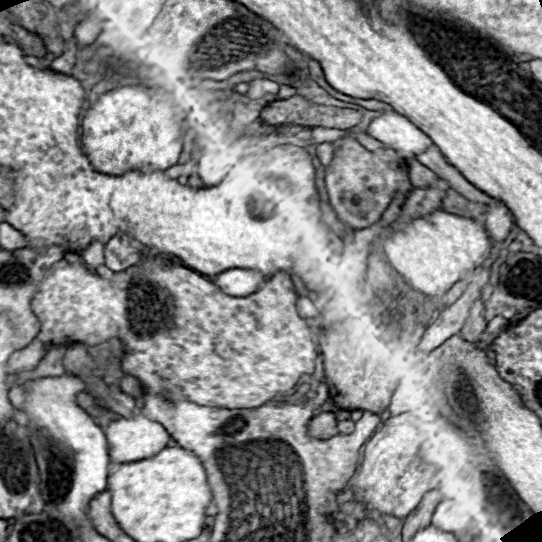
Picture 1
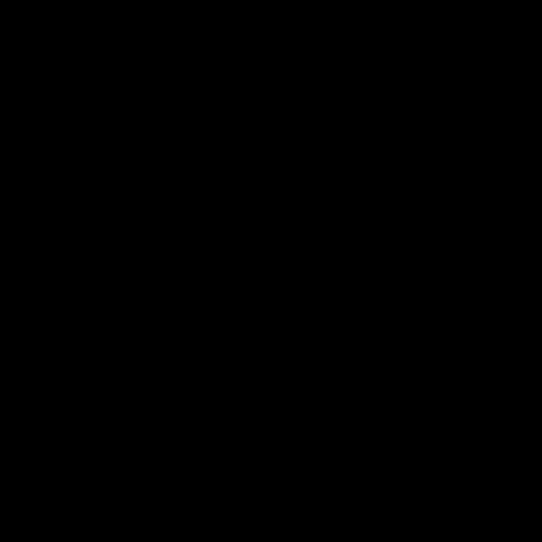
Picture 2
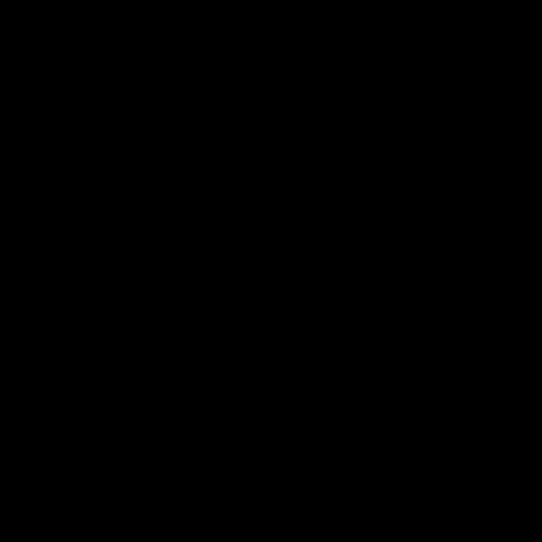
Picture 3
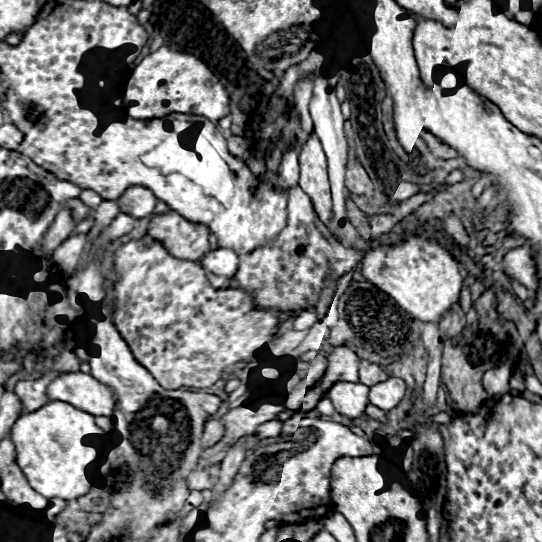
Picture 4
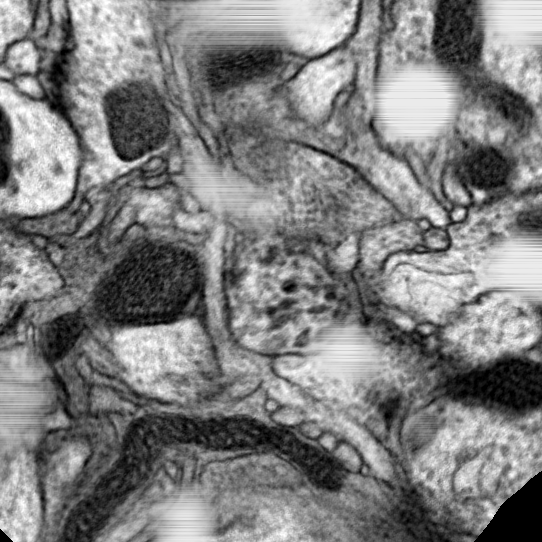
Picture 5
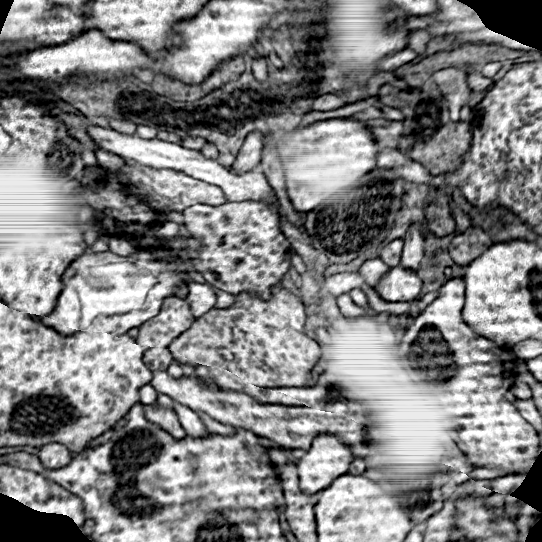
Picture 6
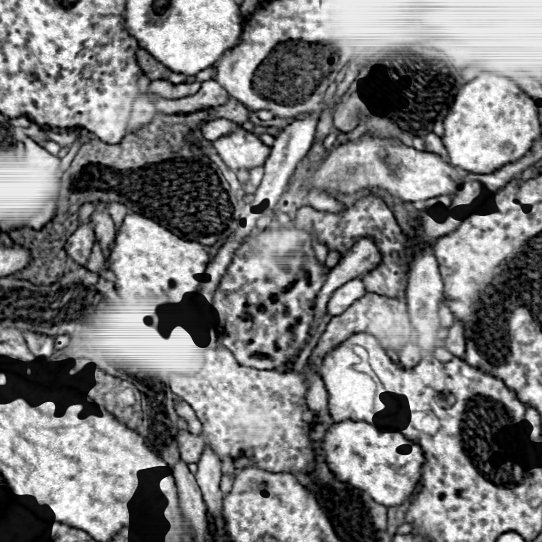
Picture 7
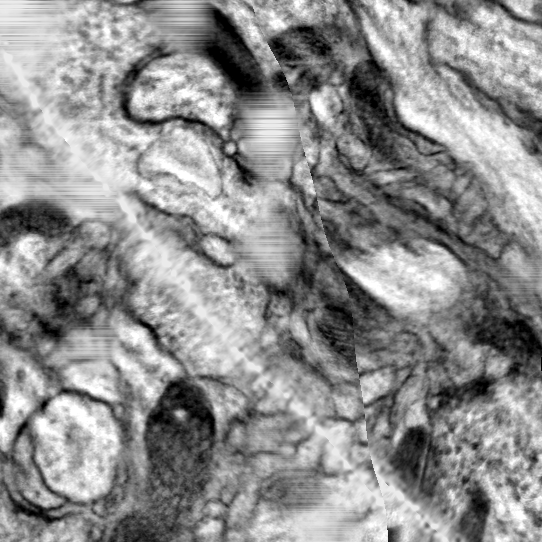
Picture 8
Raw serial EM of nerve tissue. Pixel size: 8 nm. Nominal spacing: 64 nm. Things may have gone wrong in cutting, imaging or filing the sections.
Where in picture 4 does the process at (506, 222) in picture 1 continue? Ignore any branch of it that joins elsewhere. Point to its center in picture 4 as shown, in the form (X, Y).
(518, 264)

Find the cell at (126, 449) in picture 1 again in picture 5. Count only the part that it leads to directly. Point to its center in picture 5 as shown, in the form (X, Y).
(311, 91)

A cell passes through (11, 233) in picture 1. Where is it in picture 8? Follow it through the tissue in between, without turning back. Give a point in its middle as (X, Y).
(32, 159)

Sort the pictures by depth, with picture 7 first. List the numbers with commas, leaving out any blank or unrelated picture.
7, 5, 6, 4, 8, 1

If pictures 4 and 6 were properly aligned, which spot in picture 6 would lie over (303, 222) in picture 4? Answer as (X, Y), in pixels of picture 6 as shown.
(218, 218)

